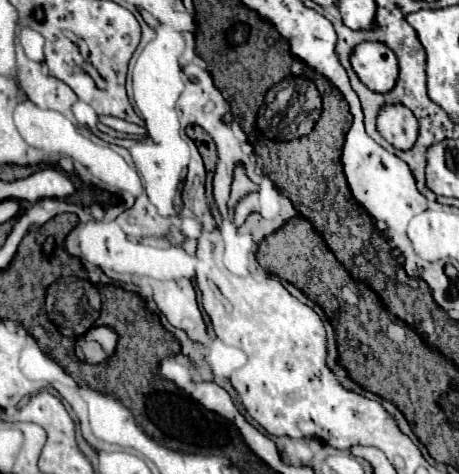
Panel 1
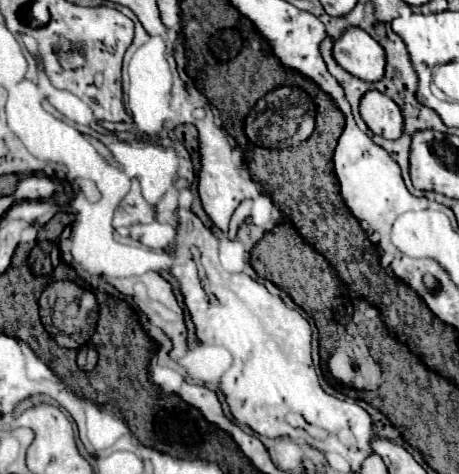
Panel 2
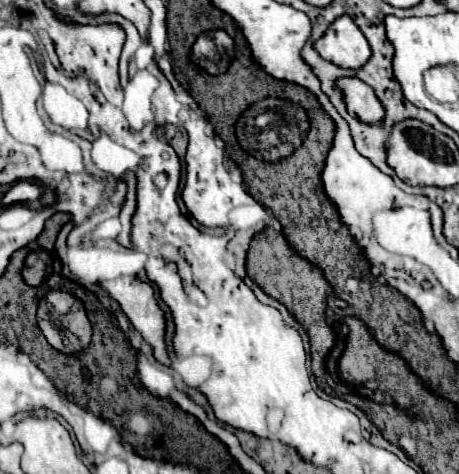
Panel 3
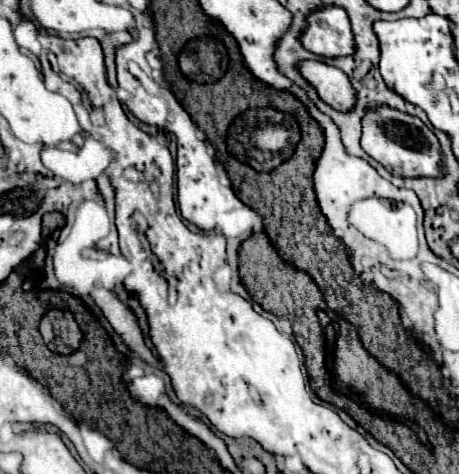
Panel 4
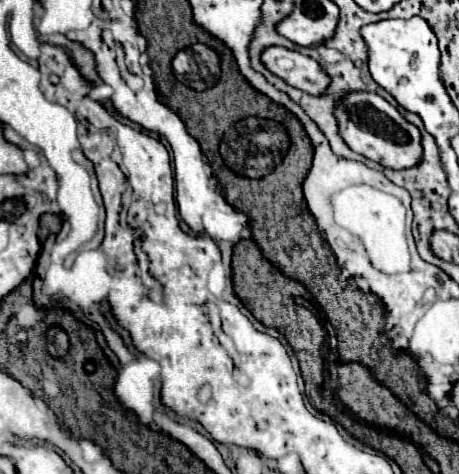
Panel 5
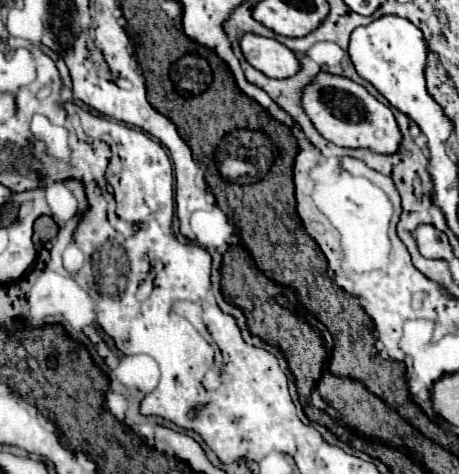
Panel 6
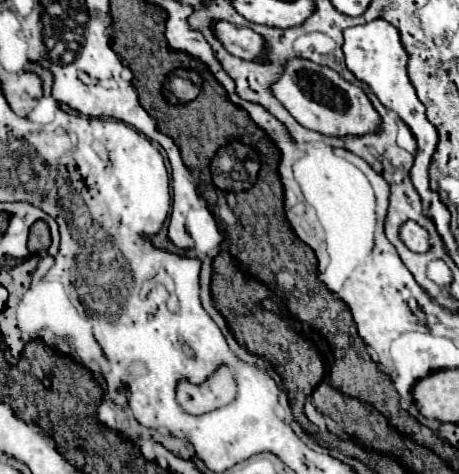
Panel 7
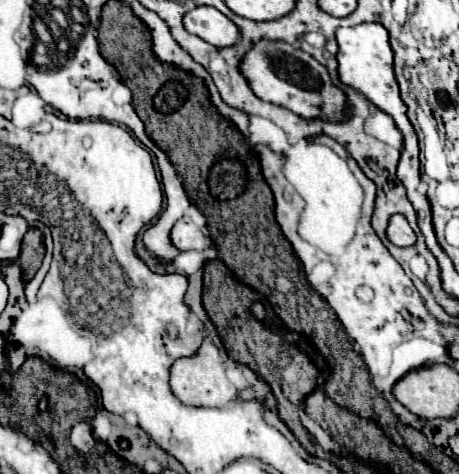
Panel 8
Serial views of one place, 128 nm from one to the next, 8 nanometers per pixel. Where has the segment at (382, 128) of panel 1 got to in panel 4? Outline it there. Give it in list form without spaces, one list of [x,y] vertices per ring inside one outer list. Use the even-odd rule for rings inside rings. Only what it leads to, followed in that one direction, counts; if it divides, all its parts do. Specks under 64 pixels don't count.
[[[302,60],[296,64],[296,68],[300,76],[314,86],[320,100],[330,104],[334,110],[346,112],[356,104],[356,92],[352,84],[338,68],[328,66],[320,60]]]

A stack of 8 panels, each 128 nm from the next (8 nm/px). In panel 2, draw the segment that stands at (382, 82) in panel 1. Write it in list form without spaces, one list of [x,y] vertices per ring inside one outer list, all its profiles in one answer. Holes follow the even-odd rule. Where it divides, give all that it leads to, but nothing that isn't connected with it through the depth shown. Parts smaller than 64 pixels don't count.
[[[348,26],[344,36],[340,36],[340,40],[332,46],[332,56],[346,72],[360,80],[374,82],[384,74],[384,48],[362,28]]]

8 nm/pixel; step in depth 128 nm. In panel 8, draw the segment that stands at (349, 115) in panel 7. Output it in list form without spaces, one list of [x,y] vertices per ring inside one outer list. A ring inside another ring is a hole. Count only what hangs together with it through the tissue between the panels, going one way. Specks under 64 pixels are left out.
[[[260,38],[252,42],[250,50],[240,60],[240,74],[248,80],[252,92],[266,102],[284,106],[294,114],[310,120],[310,118],[324,118],[324,120],[344,120],[344,106],[346,96],[340,88],[332,86],[328,70],[316,62],[310,54],[302,52],[300,48],[292,48],[284,40],[268,40]]]

